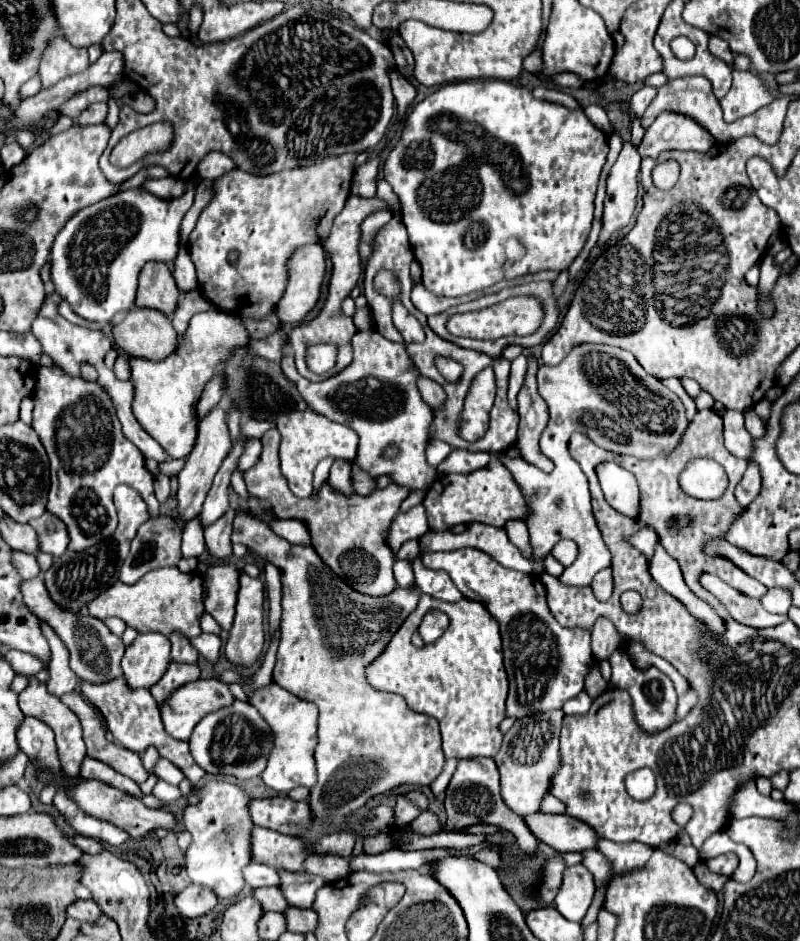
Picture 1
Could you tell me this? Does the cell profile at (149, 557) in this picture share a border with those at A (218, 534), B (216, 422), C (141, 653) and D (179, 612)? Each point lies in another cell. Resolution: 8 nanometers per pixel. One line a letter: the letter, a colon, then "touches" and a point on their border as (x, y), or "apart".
A: apart
B: touches (177, 520)
C: apart
D: touches (145, 574)

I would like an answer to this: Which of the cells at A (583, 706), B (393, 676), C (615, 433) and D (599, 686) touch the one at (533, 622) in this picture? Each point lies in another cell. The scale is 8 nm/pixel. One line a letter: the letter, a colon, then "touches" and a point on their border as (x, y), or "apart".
A: touches (572, 698)
B: touches (501, 646)
C: touches (485, 553)
D: touches (585, 676)

